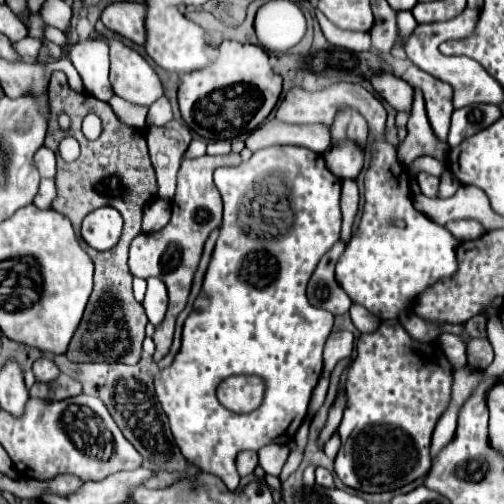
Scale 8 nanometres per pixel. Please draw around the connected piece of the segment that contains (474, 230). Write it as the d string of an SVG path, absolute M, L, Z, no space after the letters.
M463 219L463 221L451 221L445 225L455 239L459 241L469 241L469 239L477 239L485 233L485 229L481 227L481 223L477 221L469 221L469 219Z

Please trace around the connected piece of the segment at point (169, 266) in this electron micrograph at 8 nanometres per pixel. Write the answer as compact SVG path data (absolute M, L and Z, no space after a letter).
M227 153L227 155L219 155L219 157L211 157L211 155L203 155L197 159L185 159L181 163L179 175L177 175L177 191L171 199L171 221L159 231L153 233L151 239L149 235L139 235L129 249L129 269L135 277L159 277L169 291L169 309L165 319L161 321L161 325L155 327L153 333L153 341L155 341L155 361L159 361L163 355L167 355L171 341L173 341L173 327L175 327L175 319L177 315L185 309L187 305L187 297L189 297L189 289L191 289L191 281L193 281L193 273L197 269L197 263L201 259L201 251L203 251L203 243L209 237L209 233L213 229L217 229L221 225L221 195L213 183L213 171L221 165L239 165L241 163L241 155L239 153Z

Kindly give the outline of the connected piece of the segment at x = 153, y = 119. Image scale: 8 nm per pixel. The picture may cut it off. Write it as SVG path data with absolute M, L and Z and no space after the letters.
M161 97L159 101L155 101L151 107L149 107L149 113L147 113L147 125L165 125L173 119L173 113L171 113L171 105L167 101L167 97Z

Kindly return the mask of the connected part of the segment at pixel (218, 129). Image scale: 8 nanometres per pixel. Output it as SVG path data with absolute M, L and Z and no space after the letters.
M223 41L219 45L219 57L199 71L185 73L181 77L181 85L177 91L183 121L189 125L189 129L193 129L197 135L205 139L235 139L241 133L251 133L273 111L279 95L281 77L271 69L267 53L259 45L237 41Z

